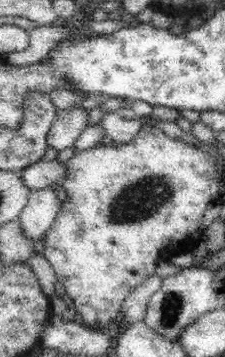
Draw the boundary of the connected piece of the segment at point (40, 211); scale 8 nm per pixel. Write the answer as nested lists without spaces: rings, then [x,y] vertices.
[[[53,187],[31,191],[25,210],[18,218],[25,237],[34,245],[44,241],[47,238],[47,232],[50,232],[57,219],[59,208],[61,208],[61,201],[57,199],[57,193]]]

